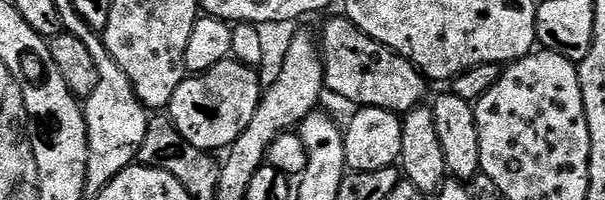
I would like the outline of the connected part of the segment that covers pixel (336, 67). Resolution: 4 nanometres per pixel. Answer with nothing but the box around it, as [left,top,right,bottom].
[320,16,427,114]

